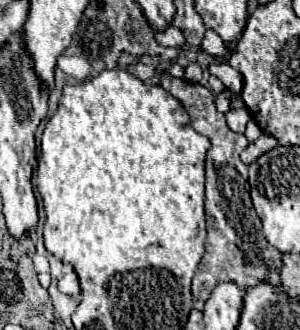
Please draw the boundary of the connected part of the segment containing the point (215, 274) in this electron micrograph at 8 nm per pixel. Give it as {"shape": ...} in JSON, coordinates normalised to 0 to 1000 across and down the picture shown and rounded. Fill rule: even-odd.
{"shape":[[[540,221],[533,258],[607,312],[640,361],[640,385],[700,421],[700,458],[687,470],[687,676],[693,724],[667,809],[640,845],[640,894],[687,912],[707,876],[733,852],[780,852],[800,876],[840,870],[893,839],[907,815],[940,809],[940,767],[913,755],[867,700],[867,670],[827,585],[827,506],[800,488],[800,464],[827,445],[820,409],[793,409],[760,391],[747,342],[713,318],[713,288],[693,264],[587,239],[567,221]]]}

